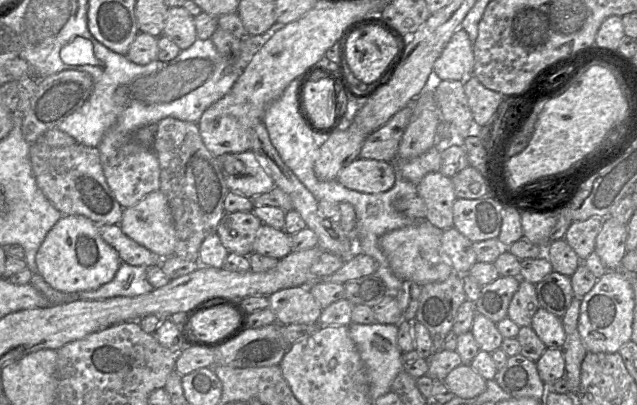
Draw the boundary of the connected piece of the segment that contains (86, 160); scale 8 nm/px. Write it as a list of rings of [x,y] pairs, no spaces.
[[[38,139],[30,144],[29,159],[38,188],[62,215],[84,216],[97,225],[120,224],[123,208],[107,184],[97,147],[87,147],[79,143],[67,147],[51,147],[45,143],[39,143]]]

